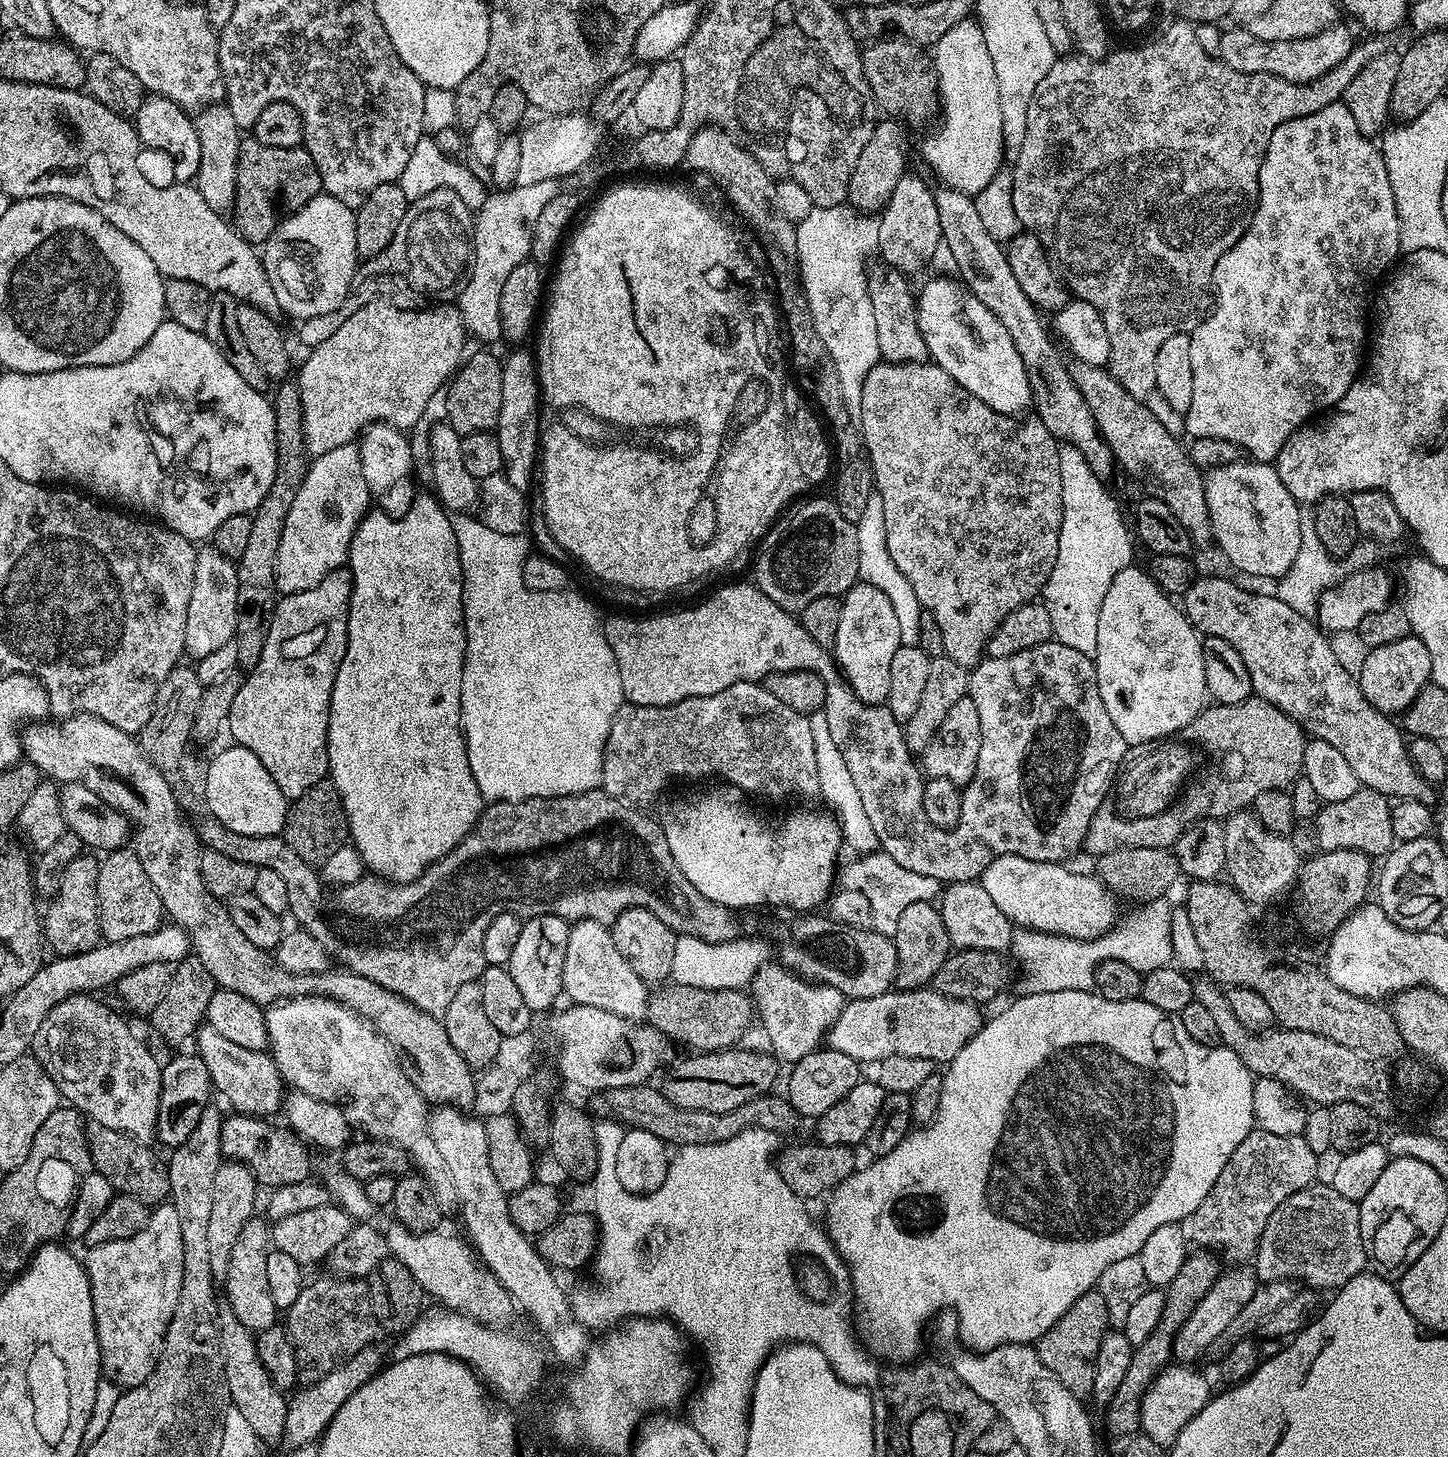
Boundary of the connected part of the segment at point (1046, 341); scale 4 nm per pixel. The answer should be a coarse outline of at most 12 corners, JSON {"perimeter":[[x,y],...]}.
{"perimeter":[[935,193],[964,287],[1006,326],[1035,415],[1095,476],[1112,452],[971,195]]}

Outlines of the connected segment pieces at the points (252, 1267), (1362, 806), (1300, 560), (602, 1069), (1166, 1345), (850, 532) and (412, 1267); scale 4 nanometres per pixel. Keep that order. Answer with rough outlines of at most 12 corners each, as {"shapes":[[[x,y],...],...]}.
{"shapes":[[[269,1225],[242,1226],[230,1254],[227,1307],[259,1334],[277,1323],[266,1258]],[[1361,786],[1325,803],[1319,851],[1383,858],[1397,843],[1389,797]],[[1306,532],[1276,595],[1313,617],[1319,598],[1353,569],[1377,565],[1385,548],[1359,541],[1333,558]],[[575,1003],[551,1018],[559,1075],[602,1094],[651,1081],[654,1027]],[[1211,1251],[1182,1262],[1153,1333],[1106,1405],[1112,1436],[1141,1431],[1140,1400],[1173,1363],[1172,1340],[1222,1273]],[[835,499],[793,503],[759,541],[756,587],[793,614],[843,597],[858,534]],[[386,1228],[388,1251],[445,1309],[507,1325],[510,1293],[463,1239]]]}

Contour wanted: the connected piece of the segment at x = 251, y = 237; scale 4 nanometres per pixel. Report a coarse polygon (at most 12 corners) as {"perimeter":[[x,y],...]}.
{"perimeter":[[307,148],[238,150],[234,227],[263,245],[321,195]]}

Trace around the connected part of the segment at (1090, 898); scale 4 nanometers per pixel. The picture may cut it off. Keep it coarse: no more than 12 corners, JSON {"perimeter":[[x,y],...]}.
{"perimeter":[[999,856],[982,883],[1013,925],[1096,940],[1117,897],[1063,863]]}

